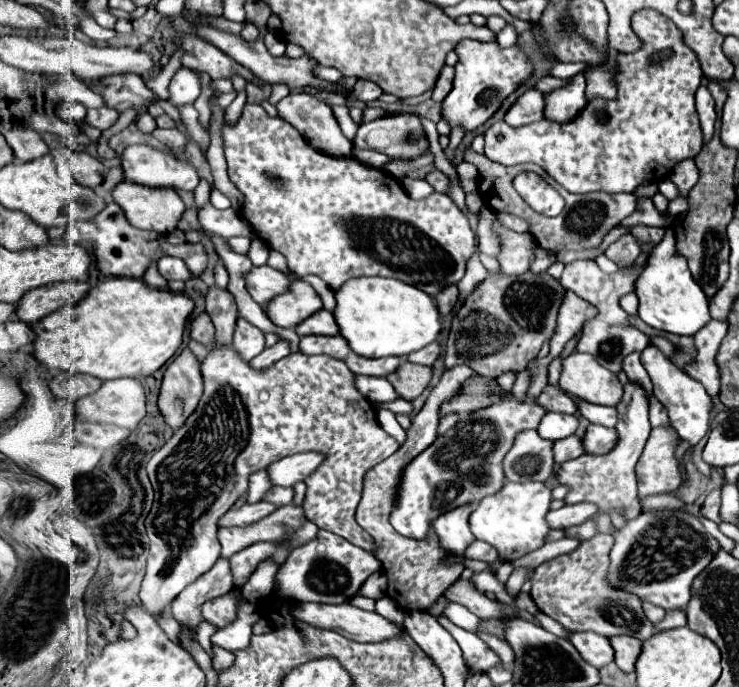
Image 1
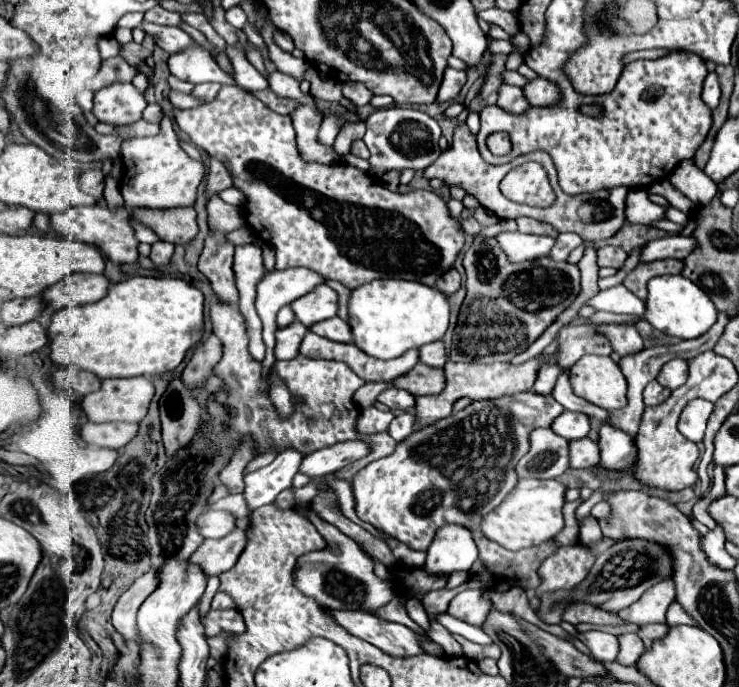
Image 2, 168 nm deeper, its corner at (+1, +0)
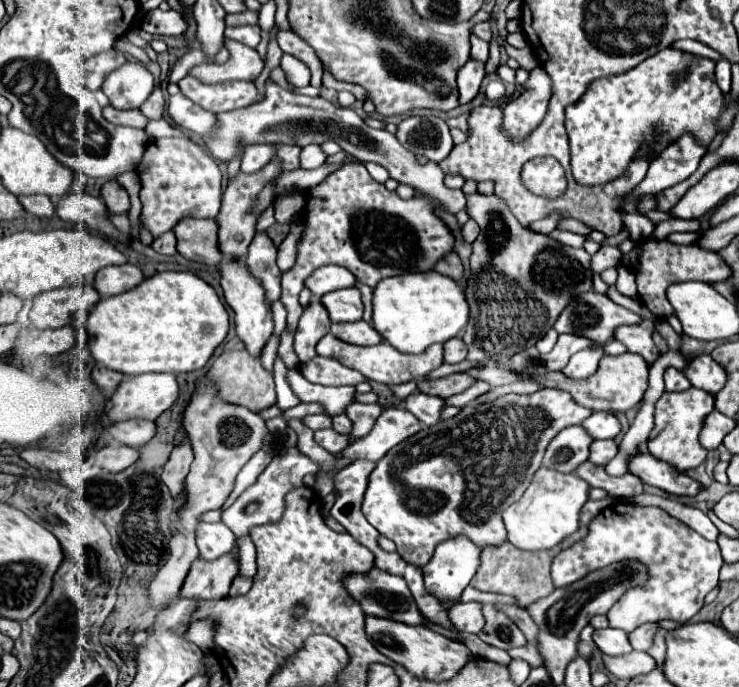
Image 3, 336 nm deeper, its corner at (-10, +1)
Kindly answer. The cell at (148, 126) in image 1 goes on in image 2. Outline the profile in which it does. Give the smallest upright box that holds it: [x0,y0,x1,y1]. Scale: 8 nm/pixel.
[92,83,144,125]

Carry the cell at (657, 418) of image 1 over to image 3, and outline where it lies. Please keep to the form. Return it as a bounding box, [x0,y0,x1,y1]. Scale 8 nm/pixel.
[665,368,691,392]

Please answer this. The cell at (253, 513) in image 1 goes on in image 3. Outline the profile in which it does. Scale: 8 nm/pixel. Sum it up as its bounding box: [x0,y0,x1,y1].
[197,522,235,560]

